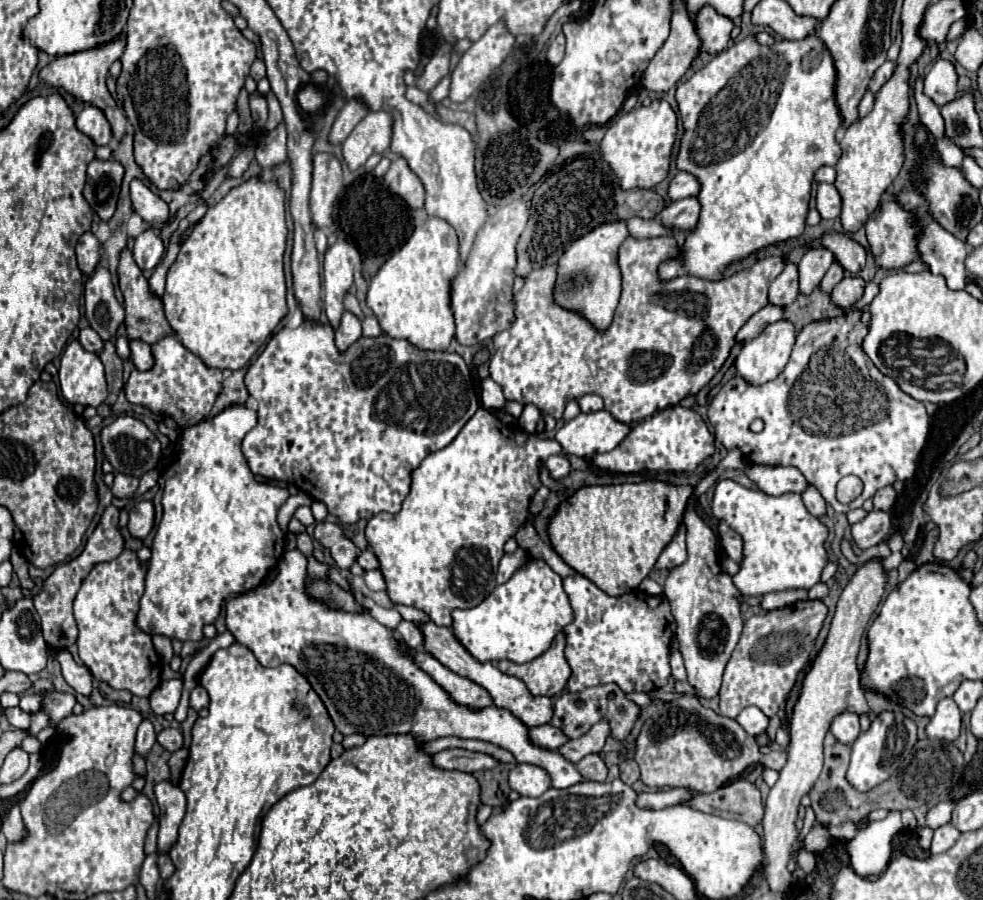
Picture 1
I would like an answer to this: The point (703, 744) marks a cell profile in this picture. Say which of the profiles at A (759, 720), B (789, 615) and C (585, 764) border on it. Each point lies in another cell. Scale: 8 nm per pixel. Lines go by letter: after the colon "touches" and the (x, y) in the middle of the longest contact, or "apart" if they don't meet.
A: touches (742, 728)
B: touches (727, 716)
C: apart

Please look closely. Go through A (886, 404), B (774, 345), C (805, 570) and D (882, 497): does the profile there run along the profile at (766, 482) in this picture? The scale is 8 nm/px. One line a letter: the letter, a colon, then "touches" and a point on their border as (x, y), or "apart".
A: touches (782, 466)
B: apart
C: touches (779, 495)
D: apart

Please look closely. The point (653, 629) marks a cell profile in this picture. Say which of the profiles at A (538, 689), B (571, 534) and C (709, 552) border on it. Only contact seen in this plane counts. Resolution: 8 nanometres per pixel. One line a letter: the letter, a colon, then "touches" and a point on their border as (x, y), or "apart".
A: touches (566, 659)
B: touches (602, 589)
C: touches (672, 614)

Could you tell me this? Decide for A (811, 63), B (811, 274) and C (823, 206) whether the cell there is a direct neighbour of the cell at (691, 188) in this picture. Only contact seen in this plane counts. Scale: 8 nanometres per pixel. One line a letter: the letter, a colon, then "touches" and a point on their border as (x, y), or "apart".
A: touches (694, 178)
B: apart
C: apart

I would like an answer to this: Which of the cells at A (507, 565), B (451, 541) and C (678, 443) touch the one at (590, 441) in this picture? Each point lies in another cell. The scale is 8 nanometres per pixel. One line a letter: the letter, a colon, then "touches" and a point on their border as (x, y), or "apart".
A: apart
B: touches (559, 444)
C: touches (614, 447)

